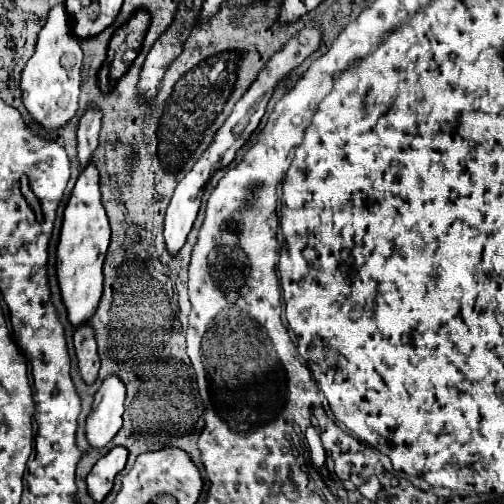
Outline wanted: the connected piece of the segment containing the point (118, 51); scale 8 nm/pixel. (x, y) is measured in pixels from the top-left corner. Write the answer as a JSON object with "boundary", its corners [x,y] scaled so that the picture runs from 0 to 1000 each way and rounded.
{"boundary":[[[272,20],[236,60],[228,60],[220,83],[216,83],[216,107],[212,119],[196,143],[196,167],[200,179],[220,179],[228,163],[256,139],[260,123],[272,115],[284,75],[296,56],[296,24],[292,20]]]}

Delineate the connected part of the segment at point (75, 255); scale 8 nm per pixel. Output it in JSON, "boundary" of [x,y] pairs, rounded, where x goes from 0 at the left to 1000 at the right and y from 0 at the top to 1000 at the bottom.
{"boundary":[[[188,325],[165,333],[137,401],[129,409],[125,448],[121,448],[121,476],[113,488],[113,552],[125,599],[133,607],[133,623],[145,647],[157,647],[165,639],[177,639],[185,627],[192,599],[204,579],[204,516],[216,488],[216,440],[208,413],[200,405],[200,381],[196,381],[196,341]]]}

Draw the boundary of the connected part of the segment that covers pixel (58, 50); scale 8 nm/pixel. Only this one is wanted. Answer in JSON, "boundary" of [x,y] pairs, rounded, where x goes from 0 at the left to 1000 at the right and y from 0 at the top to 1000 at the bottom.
{"boundary":[[[113,8],[97,20],[93,44],[73,75],[69,107],[58,115],[42,147],[46,206],[69,242],[85,246],[97,258],[109,258],[149,230],[157,163],[161,163],[157,155],[161,123],[165,123],[165,99],[157,91],[157,75],[141,63],[129,8]]]}

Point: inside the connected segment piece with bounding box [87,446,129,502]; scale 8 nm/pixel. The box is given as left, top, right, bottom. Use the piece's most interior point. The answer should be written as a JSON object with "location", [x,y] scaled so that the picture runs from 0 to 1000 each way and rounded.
{"location":[198,952]}

